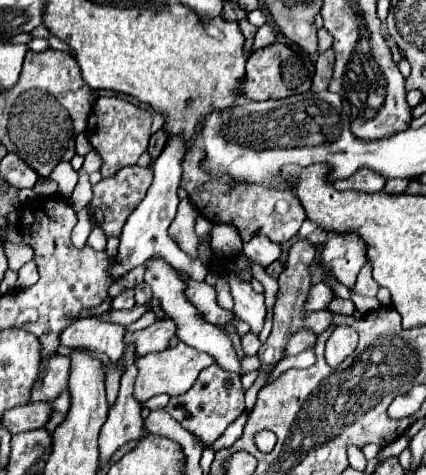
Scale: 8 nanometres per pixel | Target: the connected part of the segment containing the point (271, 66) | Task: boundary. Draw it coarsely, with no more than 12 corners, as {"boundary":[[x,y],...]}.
{"boundary":[[283,43],[247,59],[241,95],[253,101],[283,99],[310,90],[285,87],[281,63],[293,52]]}

